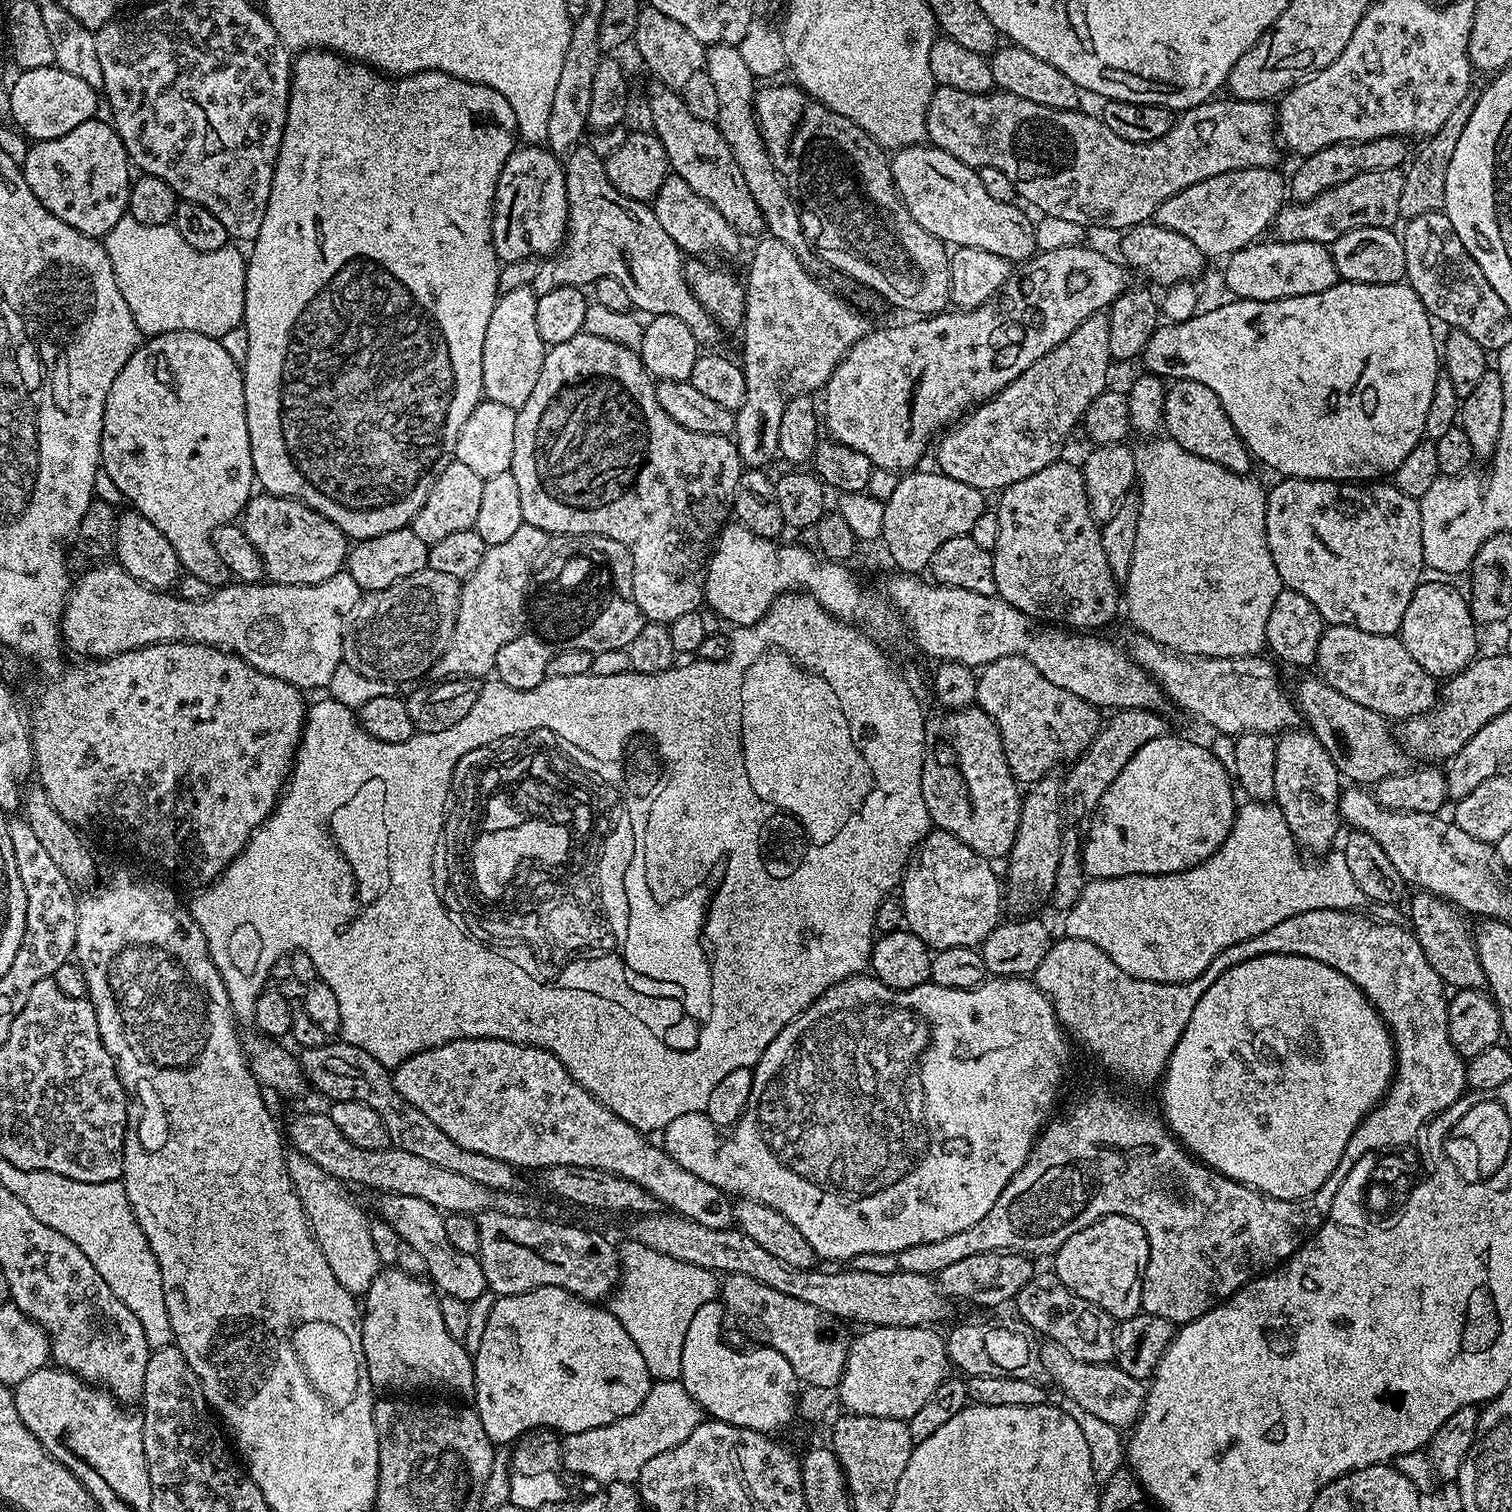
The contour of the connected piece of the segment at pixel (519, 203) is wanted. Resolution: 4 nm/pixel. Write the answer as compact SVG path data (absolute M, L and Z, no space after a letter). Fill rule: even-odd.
M520 146L511 152L508 161L504 163L502 174L496 183L496 202L492 205L492 245L496 251L496 258L501 262L526 260L530 258L547 258L553 252L560 251L568 235L568 199L566 198L566 182L561 161L547 147Z

